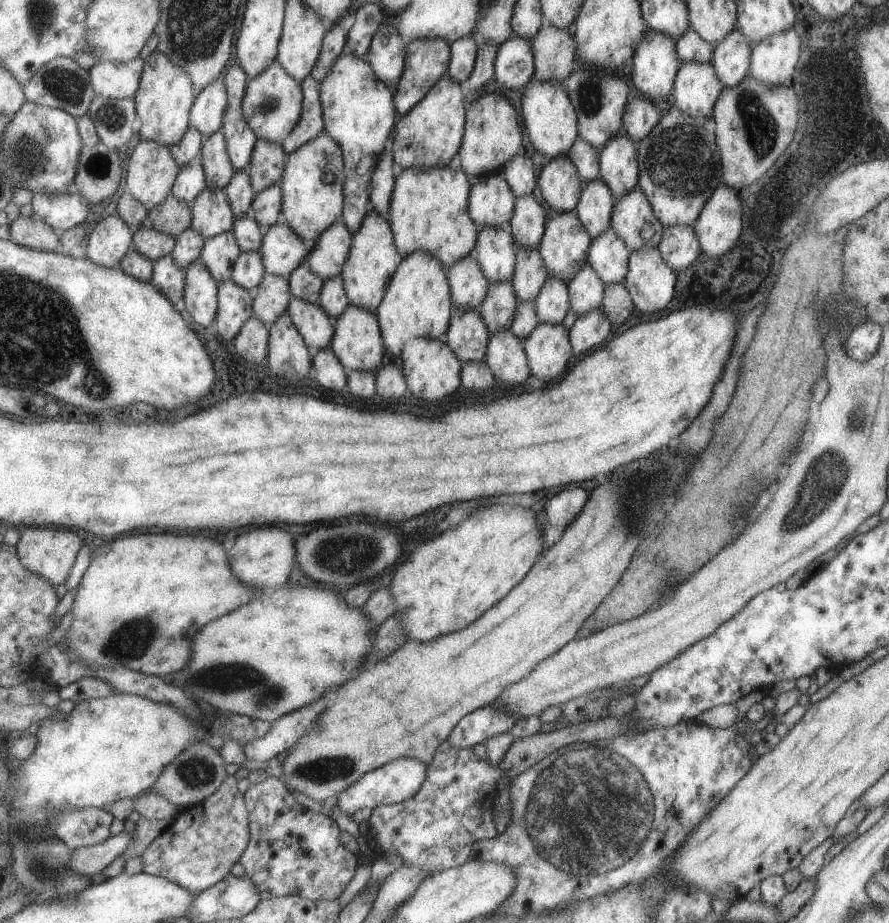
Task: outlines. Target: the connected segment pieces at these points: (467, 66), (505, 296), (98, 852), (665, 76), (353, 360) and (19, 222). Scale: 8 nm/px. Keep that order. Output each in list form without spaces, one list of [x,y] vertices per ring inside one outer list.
[[[457,38],[450,44],[450,60],[447,77],[459,84],[469,77],[476,58],[476,44],[472,38]]]
[[[509,281],[489,284],[485,298],[478,309],[489,335],[509,329],[516,305],[515,292]]]
[[[117,833],[110,835],[103,842],[72,850],[68,867],[75,874],[81,874],[81,876],[101,873],[107,864],[111,864],[111,861],[127,848],[131,835],[132,833]]]
[[[647,29],[635,46],[631,60],[631,82],[635,88],[657,104],[661,102],[663,96],[671,94],[673,79],[680,65],[679,57],[676,53],[676,40],[668,37],[665,33],[657,33],[654,30]]]
[[[348,304],[346,310],[341,312],[341,316],[337,316],[332,321],[333,335],[329,348],[335,354],[335,358],[341,362],[341,366],[347,371],[361,370],[361,372],[375,374],[382,366],[381,361],[386,351],[382,344],[376,315]]]
[[[34,213],[23,218],[18,216],[9,228],[9,241],[17,246],[43,252],[54,252],[60,244],[54,231],[41,221]]]

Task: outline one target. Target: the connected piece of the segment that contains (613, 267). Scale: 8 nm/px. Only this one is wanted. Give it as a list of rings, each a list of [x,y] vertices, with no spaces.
[[[609,225],[590,240],[586,263],[592,266],[605,285],[621,283],[627,272],[630,253]]]

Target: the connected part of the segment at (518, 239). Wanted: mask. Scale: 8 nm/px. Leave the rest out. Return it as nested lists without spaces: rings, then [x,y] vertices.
[[[532,196],[515,199],[511,220],[507,223],[513,241],[521,248],[537,247],[545,228],[541,204]]]

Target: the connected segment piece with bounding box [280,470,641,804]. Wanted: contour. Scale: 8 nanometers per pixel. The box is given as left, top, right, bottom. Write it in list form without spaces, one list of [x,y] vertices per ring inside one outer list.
[[[613,472],[603,484],[595,486],[591,492],[589,492],[589,500],[585,502],[585,506],[579,516],[565,528],[563,535],[559,538],[556,544],[553,544],[547,550],[535,560],[535,564],[529,569],[529,572],[518,582],[501,600],[498,600],[493,606],[490,606],[479,618],[476,618],[471,624],[468,624],[461,630],[442,634],[441,636],[432,638],[430,641],[417,642],[407,640],[403,643],[395,652],[387,655],[385,658],[378,660],[372,667],[363,669],[354,679],[343,683],[336,690],[335,703],[329,709],[325,709],[313,722],[311,728],[305,732],[295,744],[289,749],[288,755],[280,760],[282,766],[281,781],[283,784],[287,784],[287,788],[290,790],[297,790],[322,804],[325,798],[331,798],[331,795],[338,795],[343,789],[346,789],[352,782],[355,782],[364,772],[379,768],[381,765],[385,765],[386,762],[394,761],[398,758],[412,758],[426,765],[431,762],[435,749],[446,740],[447,735],[451,732],[451,729],[460,718],[463,718],[466,714],[473,712],[474,710],[487,706],[491,701],[494,701],[500,696],[500,692],[507,688],[510,684],[519,682],[524,679],[531,670],[535,667],[537,662],[544,660],[555,654],[561,646],[567,644],[572,639],[576,639],[577,630],[583,625],[583,622],[587,619],[587,616],[597,608],[597,604],[609,594],[611,588],[614,589],[615,584],[619,582],[621,574],[627,570],[629,566],[629,560],[631,560],[631,554],[633,550],[637,548],[641,536],[637,534],[629,534],[629,528],[631,524],[625,520],[627,514],[625,514],[625,504],[627,504],[627,488],[631,484],[627,484],[627,480],[631,480],[627,474],[623,476],[623,472]]]

